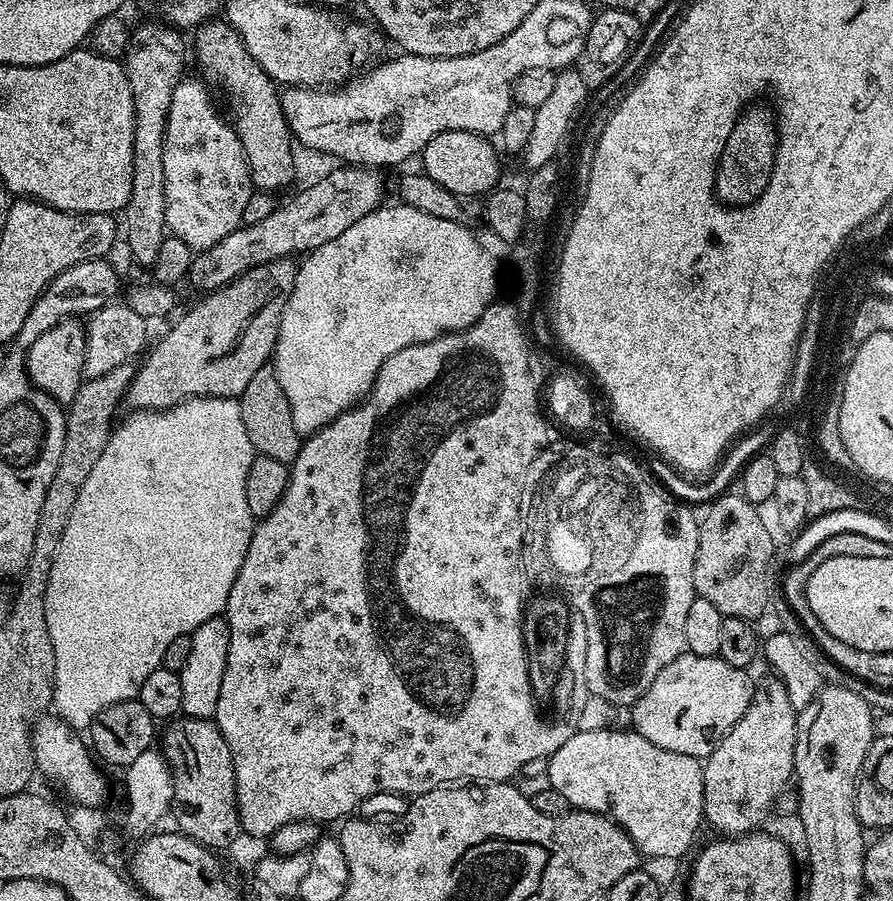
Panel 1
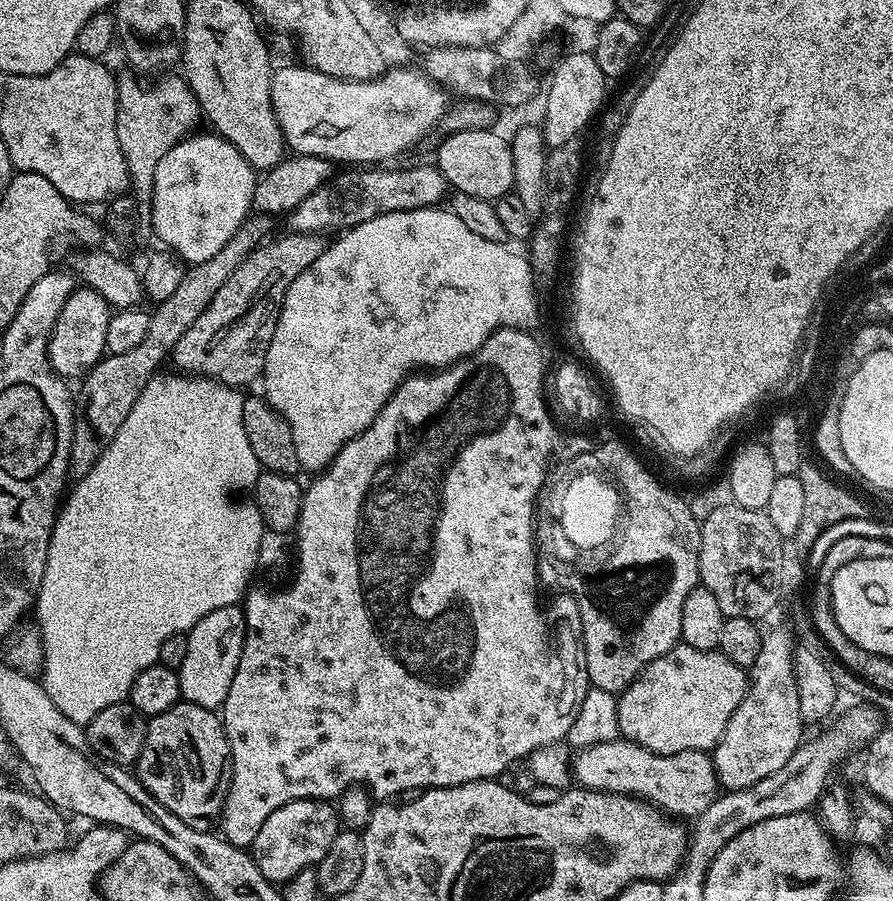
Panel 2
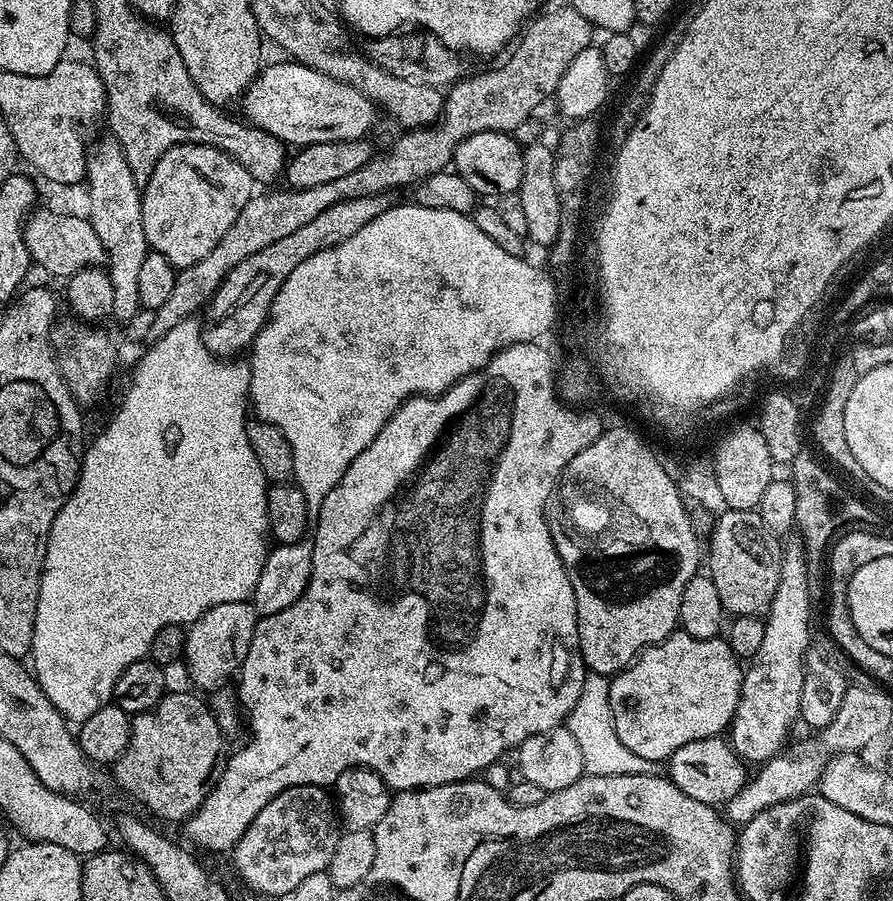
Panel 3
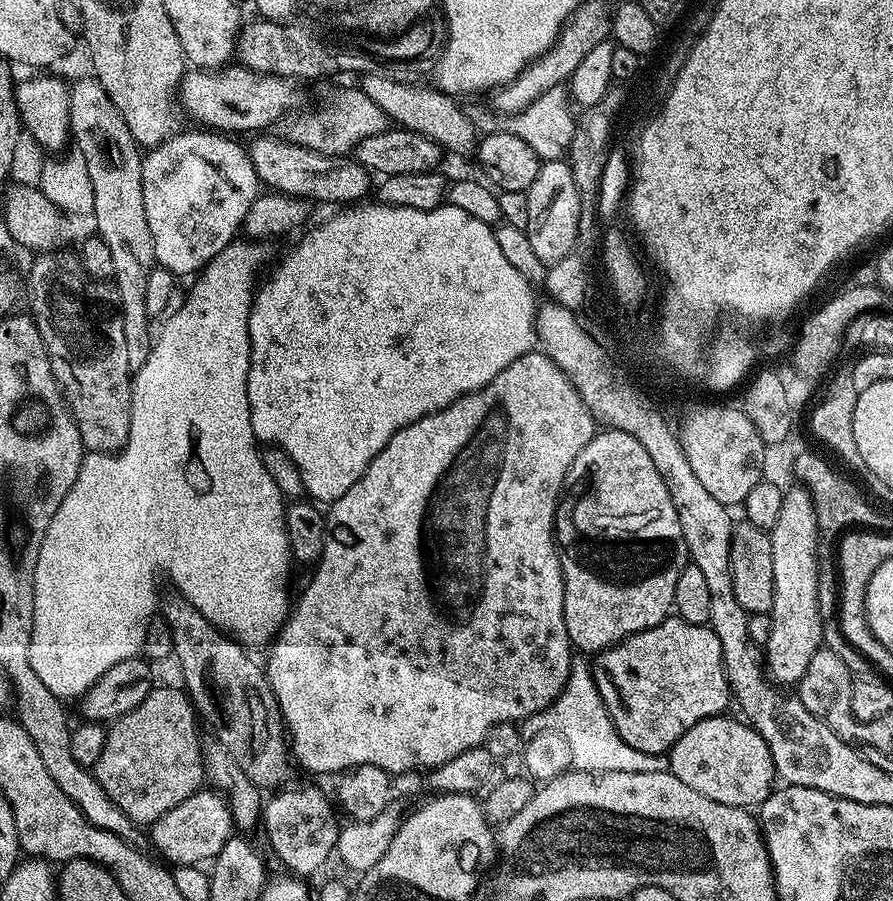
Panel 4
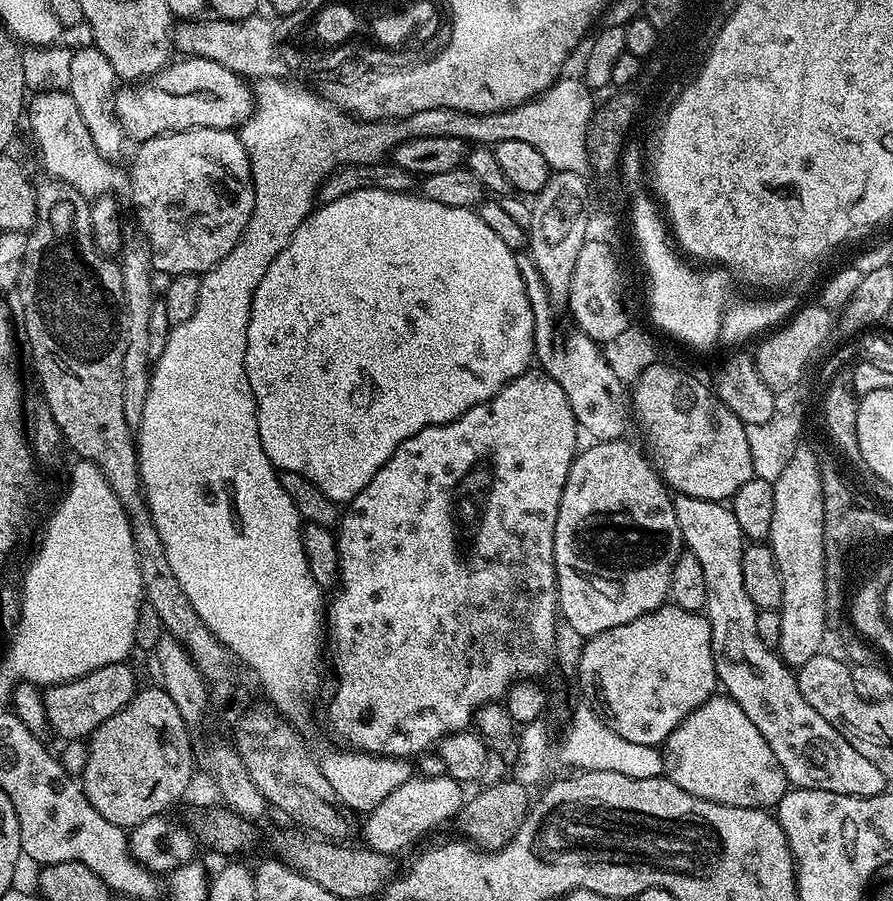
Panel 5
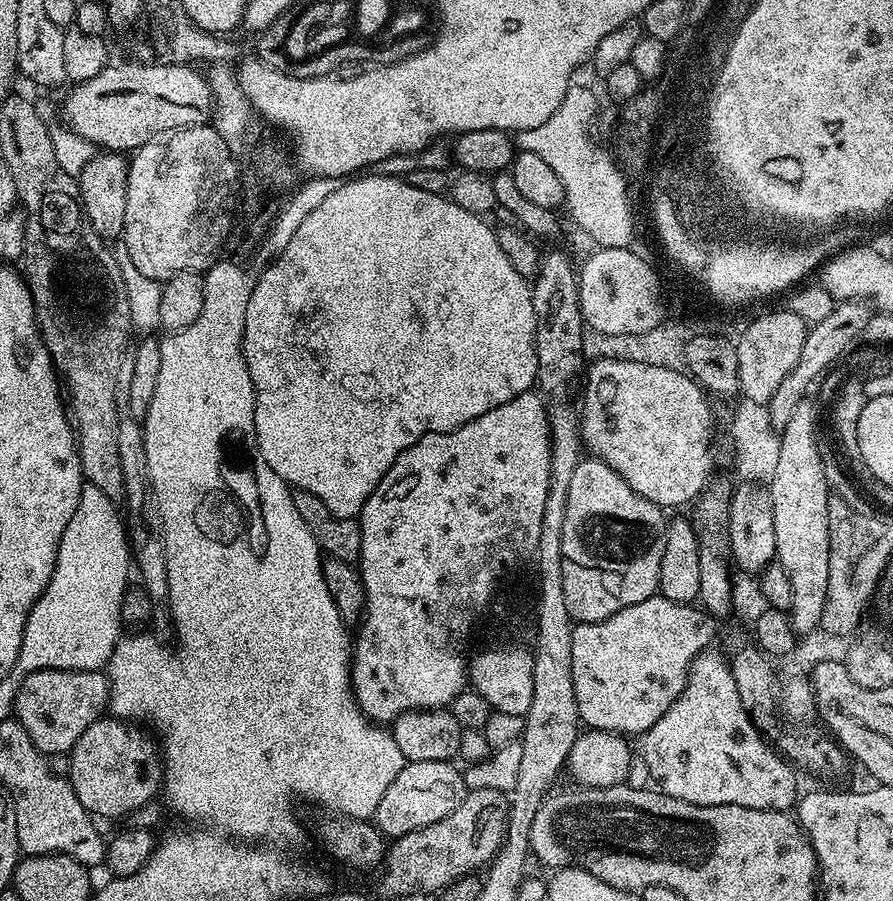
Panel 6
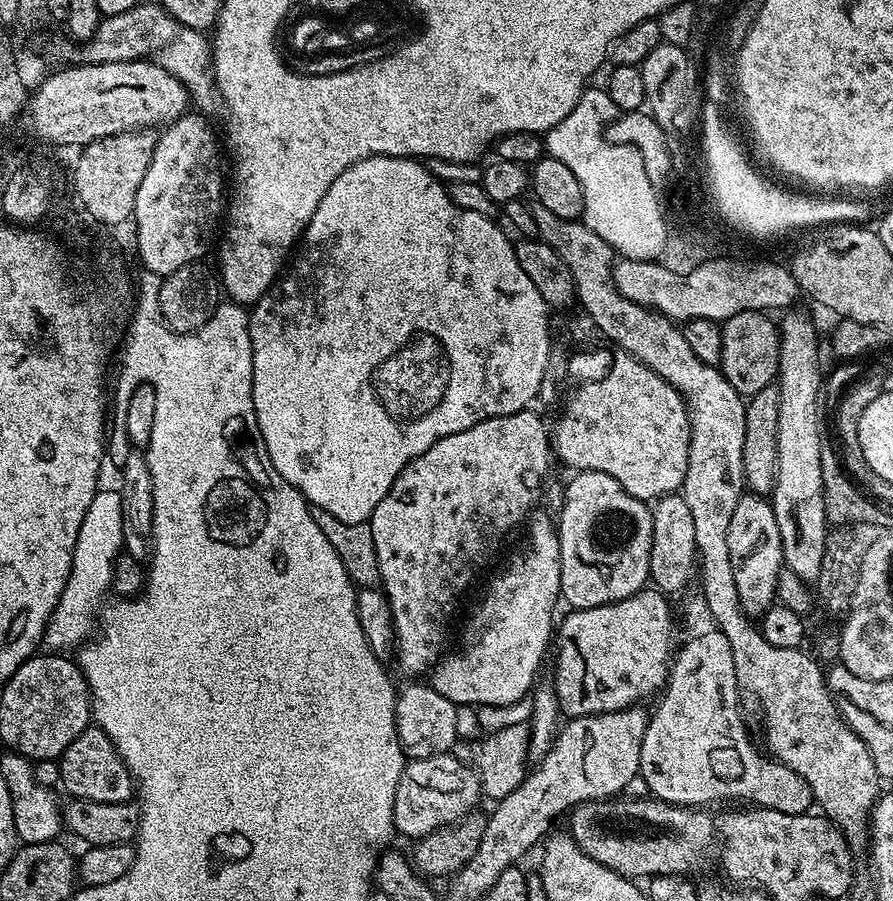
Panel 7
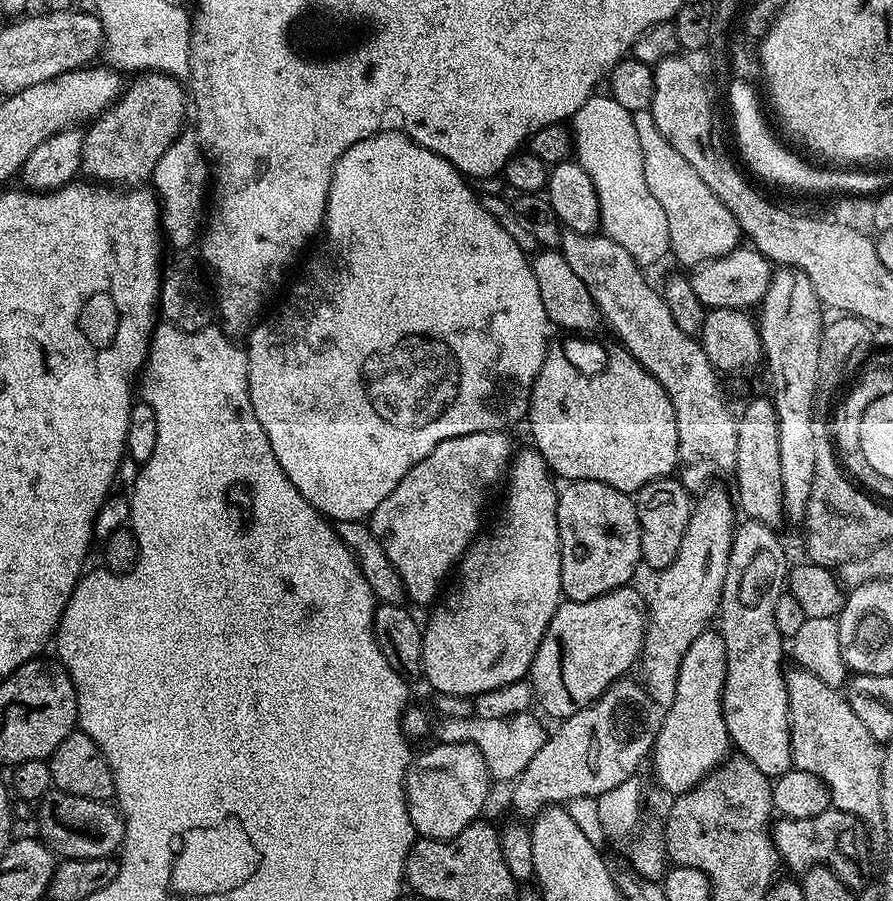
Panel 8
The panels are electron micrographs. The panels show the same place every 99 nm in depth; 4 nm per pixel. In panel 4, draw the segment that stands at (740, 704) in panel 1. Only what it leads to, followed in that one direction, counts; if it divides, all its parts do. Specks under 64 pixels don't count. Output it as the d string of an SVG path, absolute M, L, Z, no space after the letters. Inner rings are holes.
M675 614L669 615L667 620L658 622L658 626L650 626L650 630L642 630L638 634L627 636L624 640L618 641L614 647L599 653L591 661L591 667L593 680L597 684L598 693L601 695L602 702L605 703L609 718L612 719L618 734L634 750L645 751L646 754L658 755L660 753L667 753L676 745L678 738L682 738L682 734L686 734L686 730L690 730L690 726L694 726L698 722L702 722L711 716L719 716L729 711L730 693L728 690L728 675L724 672L724 663L722 662L722 642L718 642L718 634L714 634L714 630L708 624L691 624L685 620L681 620Z

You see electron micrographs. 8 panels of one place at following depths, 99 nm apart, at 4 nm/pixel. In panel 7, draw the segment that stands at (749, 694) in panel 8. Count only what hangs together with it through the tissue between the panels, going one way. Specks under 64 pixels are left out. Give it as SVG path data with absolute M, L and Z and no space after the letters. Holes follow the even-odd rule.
M755 494L738 498L738 506L730 517L730 530L726 530L726 547L730 550L730 566L734 570L734 586L738 586L738 598L742 610L749 618L759 618L776 600L776 583L780 569L784 567L782 534L778 534L778 518L774 518L771 499Z

